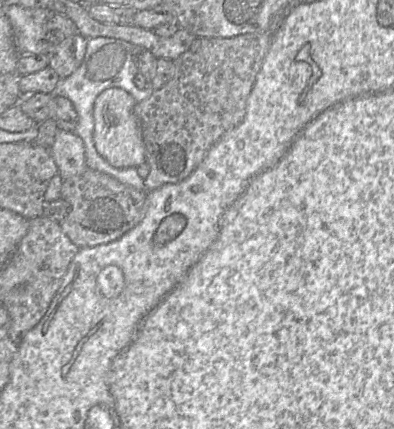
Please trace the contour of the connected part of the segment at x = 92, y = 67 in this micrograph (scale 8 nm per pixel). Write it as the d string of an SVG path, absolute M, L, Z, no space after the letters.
M95 37L87 40L87 49L81 65L68 77L58 81L54 95L60 95L69 99L78 114L78 123L75 129L84 142L86 164L89 169L108 174L121 183L130 185L137 190L145 190L145 182L138 175L136 167L118 169L111 166L96 150L94 143L94 116L93 108L97 96L107 88L122 88L130 93L137 103L149 98L152 87L138 89L134 83L134 77L138 73L133 60L134 44L121 39Z

